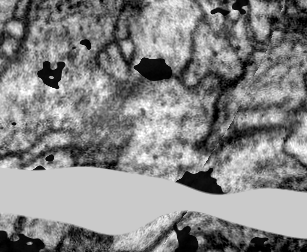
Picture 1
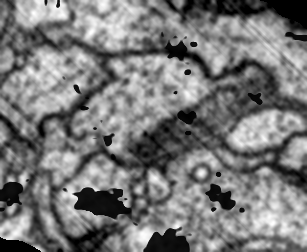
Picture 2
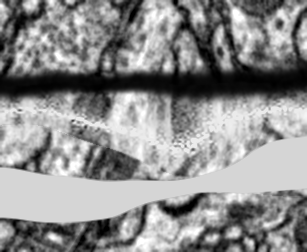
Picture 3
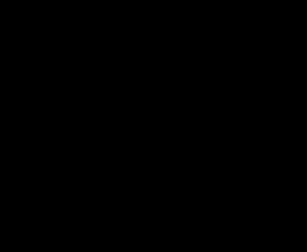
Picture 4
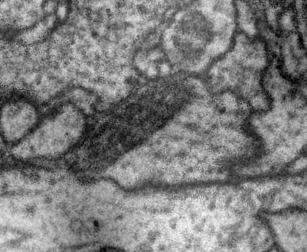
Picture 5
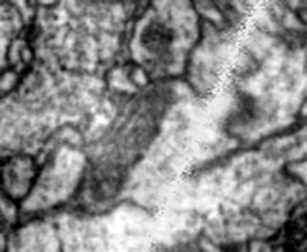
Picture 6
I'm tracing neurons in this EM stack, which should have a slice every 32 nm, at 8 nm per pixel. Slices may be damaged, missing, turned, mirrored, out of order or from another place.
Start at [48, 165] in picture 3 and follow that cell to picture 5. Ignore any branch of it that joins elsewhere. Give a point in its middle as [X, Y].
[62, 130]

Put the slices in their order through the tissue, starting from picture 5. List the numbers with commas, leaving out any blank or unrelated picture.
5, 6, 2, 1, 3

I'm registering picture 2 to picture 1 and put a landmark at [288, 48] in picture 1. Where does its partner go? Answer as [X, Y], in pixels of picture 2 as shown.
[21, 104]

